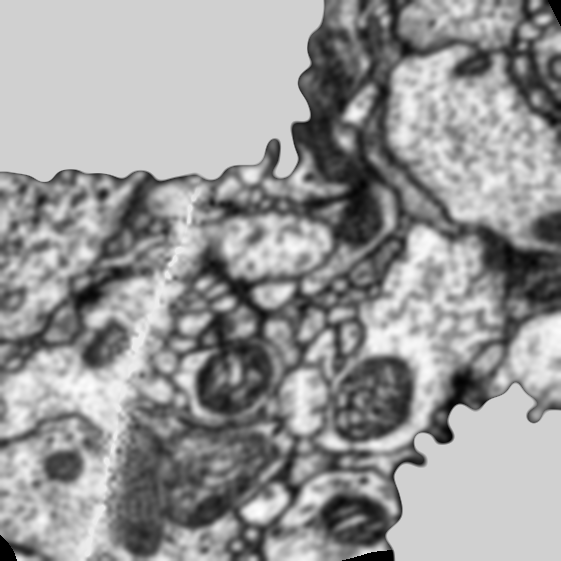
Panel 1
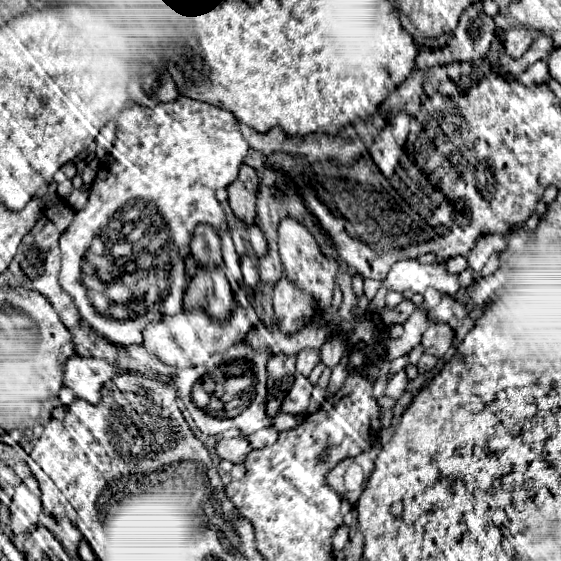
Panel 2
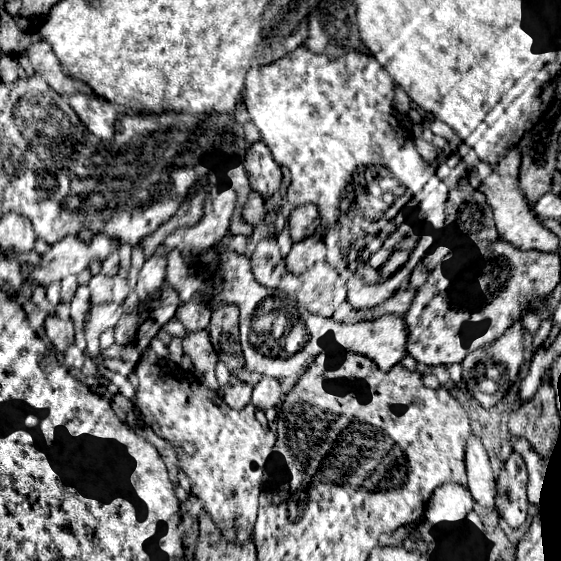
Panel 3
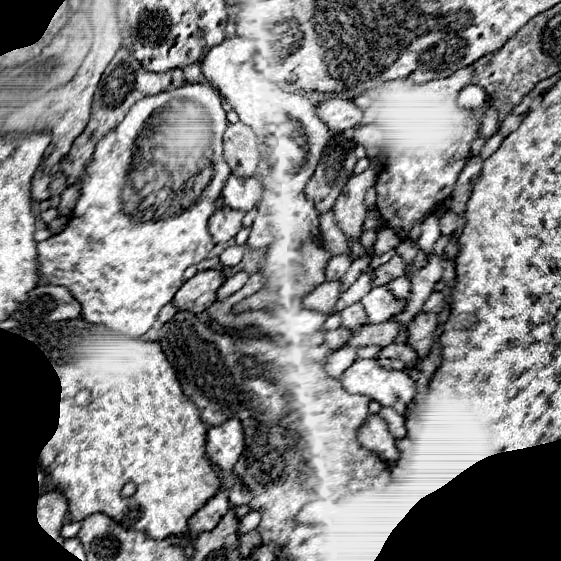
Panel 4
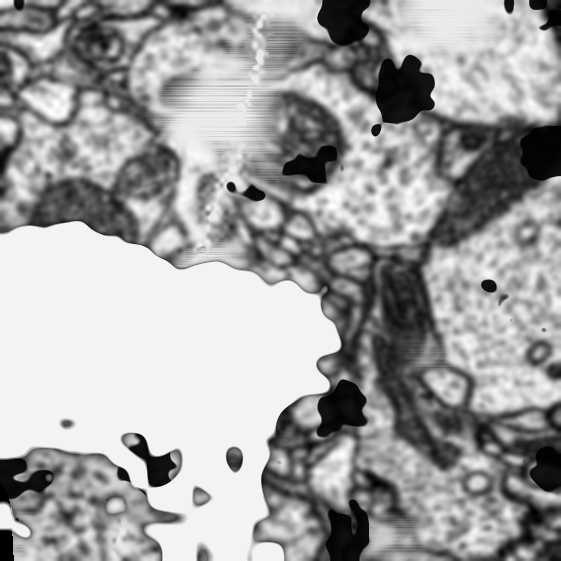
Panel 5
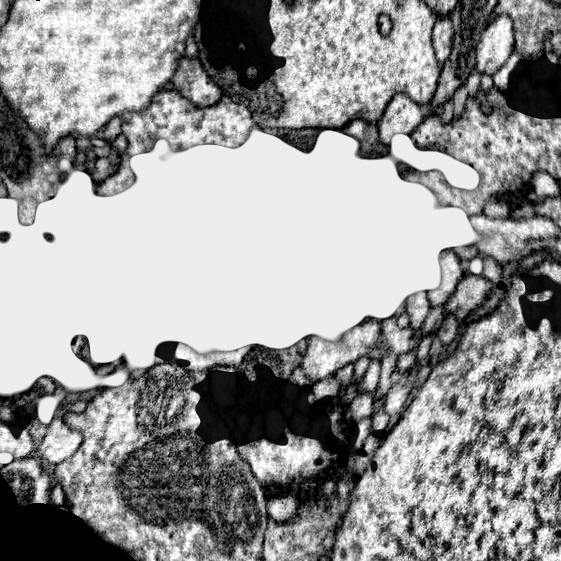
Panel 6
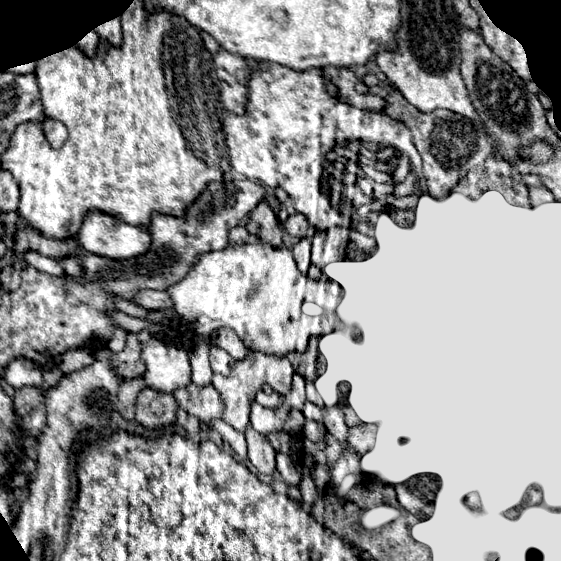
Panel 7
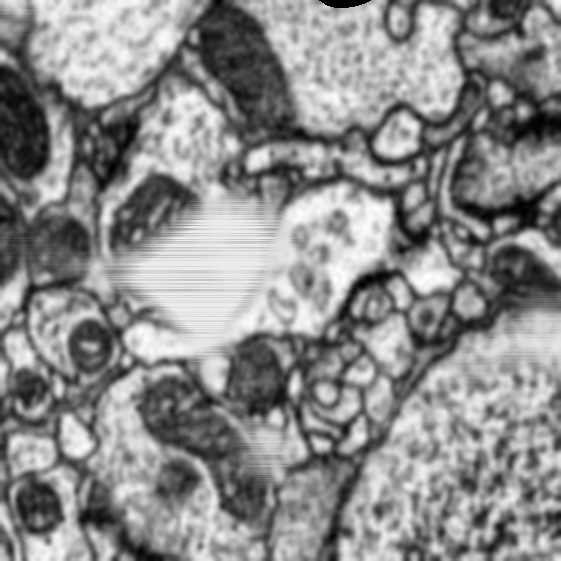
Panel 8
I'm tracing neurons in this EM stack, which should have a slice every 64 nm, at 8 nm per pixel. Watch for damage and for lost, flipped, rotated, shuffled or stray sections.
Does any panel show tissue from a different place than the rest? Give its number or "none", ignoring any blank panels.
none

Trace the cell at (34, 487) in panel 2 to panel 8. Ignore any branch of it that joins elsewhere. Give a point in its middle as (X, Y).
(74, 440)

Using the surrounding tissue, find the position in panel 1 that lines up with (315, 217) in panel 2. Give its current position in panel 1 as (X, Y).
(335, 202)

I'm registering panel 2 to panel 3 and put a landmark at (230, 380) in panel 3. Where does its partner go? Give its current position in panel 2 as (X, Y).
(273, 427)

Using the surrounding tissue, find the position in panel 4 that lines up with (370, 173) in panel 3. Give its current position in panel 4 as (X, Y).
(139, 205)

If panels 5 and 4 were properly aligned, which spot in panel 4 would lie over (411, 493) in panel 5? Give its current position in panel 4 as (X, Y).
(357, 458)

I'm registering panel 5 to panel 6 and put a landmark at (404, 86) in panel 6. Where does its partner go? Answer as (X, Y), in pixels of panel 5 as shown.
(478, 390)

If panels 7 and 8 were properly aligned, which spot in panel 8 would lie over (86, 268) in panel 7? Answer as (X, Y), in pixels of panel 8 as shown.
(435, 151)

